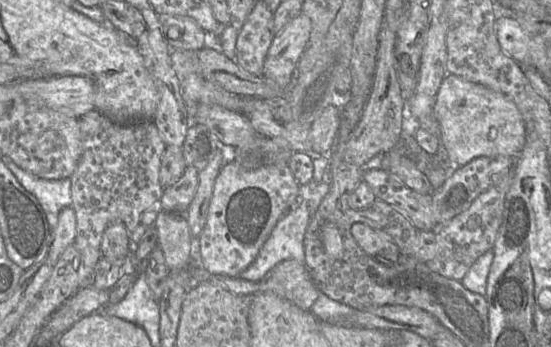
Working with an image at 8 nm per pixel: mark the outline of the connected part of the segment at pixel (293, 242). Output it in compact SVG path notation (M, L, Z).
M303 198L300 205L283 216L273 228L269 238L261 247L253 263L240 273L238 277L249 281L262 281L280 262L294 259L299 263L305 262L304 234L311 219L308 200Z

